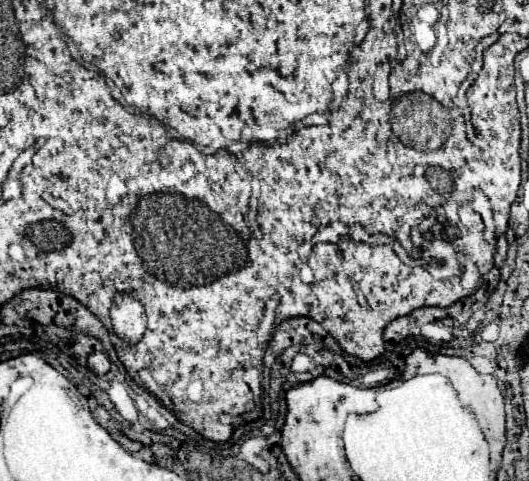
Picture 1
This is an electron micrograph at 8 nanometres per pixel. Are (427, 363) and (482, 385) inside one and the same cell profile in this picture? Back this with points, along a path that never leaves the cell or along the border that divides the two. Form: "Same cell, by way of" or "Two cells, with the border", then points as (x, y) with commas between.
Same cell, by way of (436, 368)

